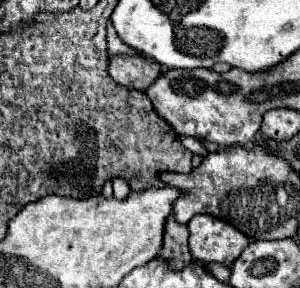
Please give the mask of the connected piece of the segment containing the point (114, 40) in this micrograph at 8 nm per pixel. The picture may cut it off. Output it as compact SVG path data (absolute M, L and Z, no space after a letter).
M108 19L107 23L107 50L110 56L138 54L134 49L121 41L112 25L111 19Z

